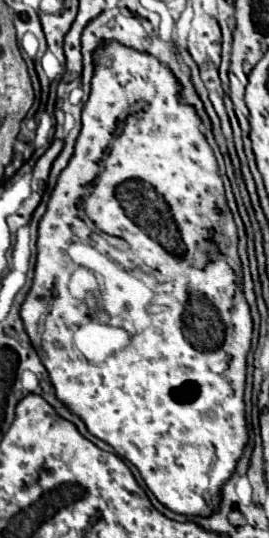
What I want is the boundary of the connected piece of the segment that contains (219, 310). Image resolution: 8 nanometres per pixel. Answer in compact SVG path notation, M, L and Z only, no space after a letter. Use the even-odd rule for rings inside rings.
M103 42L101 46L97 46L97 50L93 52L93 64L95 64L95 72L93 72L93 78L91 78L91 96L89 96L89 100L87 100L87 104L83 106L83 126L81 126L81 132L79 132L79 136L77 136L77 142L75 142L75 152L73 152L73 158L69 160L69 164L65 166L65 170L59 174L59 178L57 178L57 184L55 184L55 190L53 190L53 194L51 194L51 200L49 200L49 204L47 204L47 212L43 214L43 218L41 218L41 222L39 222L39 236L37 236L37 264L35 264L35 278L33 278L33 284L31 284L31 290L29 290L29 294L27 294L27 298L25 298L25 302L21 304L21 312L19 312L19 316L21 316L21 320L23 320L23 326L25 326L25 332L27 332L27 336L29 336L29 340L31 340L31 344L33 344L33 348L35 348L35 352L39 354L39 358L41 358L41 362L43 362L43 366L47 368L47 374L49 374L49 378L51 378L51 384L53 384L53 388L55 388L55 396L57 396L57 400L59 402L63 402L65 404L65 408L71 412L71 414L75 414L75 416L79 416L83 422L85 422L85 426L87 426L87 430L93 434L93 436L97 436L99 440L103 440L103 442L107 442L109 446L113 446L113 450L117 452L117 456L121 456L123 460L127 460L127 462L131 462L133 466L137 466L137 470L141 472L141 478L143 478L143 482L147 484L147 488L155 494L155 498L163 504L163 506L167 506L169 510L173 510L175 514L183 514L183 516L205 516L205 518L209 518L209 516L213 516L217 510L219 510L219 504L221 504L221 490L223 490L223 486L225 486L225 482L233 476L233 472L235 472L235 466L237 466L237 460L241 458L241 454L243 454L243 448L245 448L245 444L249 442L249 434L247 434L247 422L245 422L245 406L243 406L243 390L245 390L245 360L247 360L247 354L249 354L249 348L251 348L251 332L253 332L253 320L251 320L251 312L249 312L249 304L247 304L247 300L245 300L245 296L243 296L243 278L241 278L241 260L239 260L239 254L237 254L237 242L239 242L239 238L237 238L237 226L235 226L235 222L233 222L233 216L231 216L231 210L229 210L229 206L227 206L227 200L225 200L225 192L223 192L223 182L221 182L221 178L219 178L219 172L217 172L217 160L215 160L215 156L213 156L213 150L211 150L211 146L207 144L207 140L205 140L205 136L203 136L203 132L199 130L199 126L201 126L201 118L197 116L197 112L195 112L195 108L193 106L189 106L189 104L183 104L181 102L181 82L175 78L175 74L169 70L169 66L165 66L163 62L159 62L155 56L151 56L151 54L147 54L147 52L139 52L139 50L133 50L133 48L127 48L127 46L123 46L123 44L119 44L119 42ZM139 102L147 102L145 104L145 108L143 110L137 110L139 108ZM123 124L123 130L117 134L117 128ZM105 154L105 166L103 166L103 170L101 170L101 174L99 174L99 156L103 156ZM79 200L81 200L80 205L82 206L84 211L87 212L87 216L92 223L95 223L95 226L101 230L101 232L105 232L105 234L109 234L109 236L115 236L117 238L121 238L121 240L125 240L127 242L127 246L129 246L129 250L117 250L117 248L113 248L113 246L109 246L107 244L107 248L105 248L105 252L125 270L125 272L129 272L131 276L135 276L135 278L139 278L141 282L145 282L147 284L147 288L151 288L153 302L152 305L159 306L160 309L157 311L153 318L151 318L151 328L147 328L147 330L143 330L143 332L139 332L139 334L133 336L133 341L131 342L131 346L127 346L123 352L115 352L115 354L109 354L107 356L107 360L103 360L103 362L89 362L79 350L77 350L77 346L73 344L73 334L75 334L75 330L81 326L81 322L85 322L85 304L81 304L81 300L75 300L71 294L69 294L69 290L67 290L67 284L69 284L69 278L71 278L71 272L73 272L73 268L69 268L69 256L67 256L67 248L71 246L71 230L87 230L87 226L85 226L85 222L77 216L77 204L79 204Z

